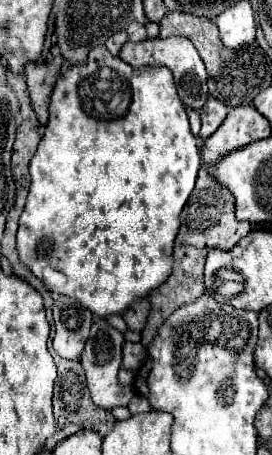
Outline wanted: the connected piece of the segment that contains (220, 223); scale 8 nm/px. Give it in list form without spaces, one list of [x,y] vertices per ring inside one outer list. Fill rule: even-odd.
[[[200,169],[200,175],[196,179],[196,187],[182,209],[180,215],[180,229],[174,241],[174,267],[164,285],[150,291],[150,315],[146,321],[146,327],[142,331],[142,345],[148,347],[156,329],[166,321],[166,317],[178,309],[180,305],[194,301],[204,293],[204,261],[206,253],[214,247],[234,247],[242,237],[250,233],[250,223],[236,221],[234,217],[234,201],[228,189],[220,189],[220,185],[212,183],[210,177]]]

